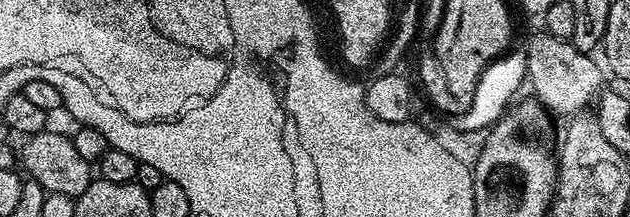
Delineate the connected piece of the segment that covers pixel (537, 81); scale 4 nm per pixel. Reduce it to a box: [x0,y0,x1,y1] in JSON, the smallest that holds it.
[526,35,600,114]

